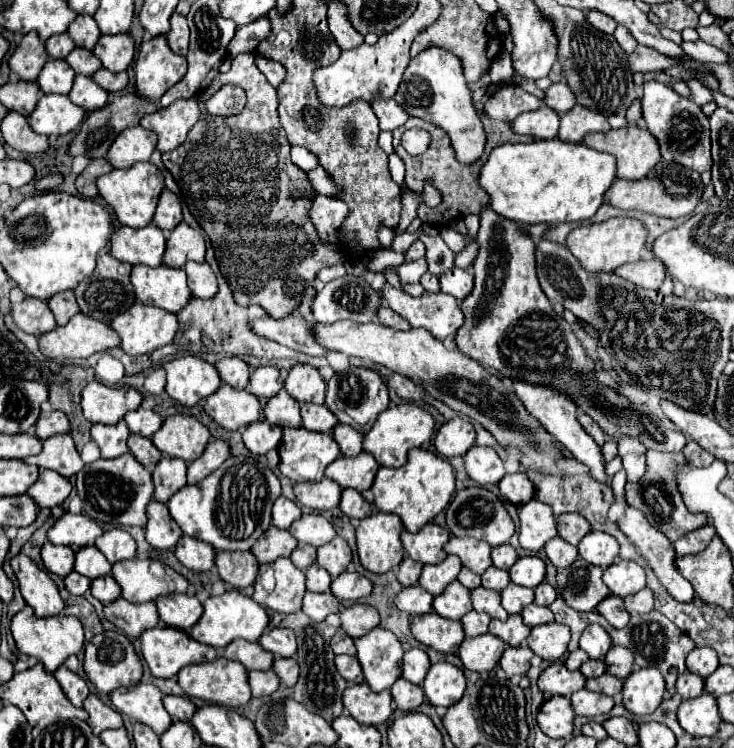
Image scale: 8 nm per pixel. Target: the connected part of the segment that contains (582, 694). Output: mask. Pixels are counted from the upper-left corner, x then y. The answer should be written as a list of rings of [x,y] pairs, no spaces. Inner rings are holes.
[[[583,688],[571,696],[571,708],[577,716],[589,716],[591,718],[597,714],[607,714],[613,708],[613,698],[607,694],[587,692]]]

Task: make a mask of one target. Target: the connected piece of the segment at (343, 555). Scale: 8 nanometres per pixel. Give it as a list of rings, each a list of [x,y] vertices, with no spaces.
[[[339,536],[317,548],[317,564],[325,568],[333,578],[345,572],[349,562],[351,562],[351,548]]]

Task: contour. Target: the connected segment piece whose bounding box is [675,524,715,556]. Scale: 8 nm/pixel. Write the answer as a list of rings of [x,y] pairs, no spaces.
[[[707,524],[705,528],[699,528],[699,532],[689,532],[687,536],[683,536],[683,540],[677,540],[675,554],[677,556],[697,554],[697,552],[705,550],[713,538],[715,538],[715,530],[711,528],[711,524]]]

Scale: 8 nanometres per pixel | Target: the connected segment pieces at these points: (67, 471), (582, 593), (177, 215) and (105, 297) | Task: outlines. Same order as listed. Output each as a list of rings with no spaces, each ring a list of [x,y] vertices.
[[[55,434],[43,442],[43,450],[37,456],[25,460],[25,464],[33,464],[37,468],[49,468],[59,472],[65,478],[75,476],[83,468],[83,460],[79,458],[71,434]]]
[[[577,558],[573,566],[557,572],[559,592],[565,602],[577,612],[593,612],[595,606],[611,592],[601,580],[603,568]]]
[[[163,190],[161,196],[159,196],[159,204],[157,204],[155,216],[153,216],[155,226],[161,228],[163,232],[169,232],[169,230],[173,230],[181,220],[183,220],[183,214],[181,214],[179,198],[177,198],[173,192]]]
[[[101,252],[97,256],[97,268],[91,274],[91,278],[83,280],[73,292],[77,298],[77,304],[81,308],[83,314],[101,320],[101,322],[109,322],[111,318],[115,318],[119,312],[125,312],[127,308],[131,308],[135,304],[135,294],[129,282],[131,276],[131,264],[123,264],[119,260],[115,260],[109,252]]]

